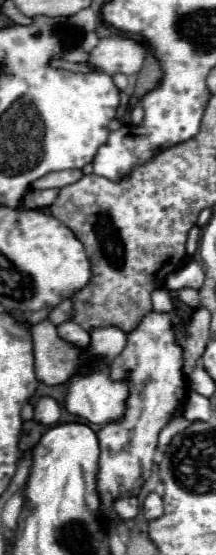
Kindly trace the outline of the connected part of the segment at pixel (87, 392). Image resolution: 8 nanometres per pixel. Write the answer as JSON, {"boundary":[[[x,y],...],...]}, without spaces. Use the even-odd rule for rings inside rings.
{"boundary":[[[93,365],[93,369],[97,371],[87,377],[77,375],[67,383],[69,393],[65,407],[87,423],[105,425],[121,419],[129,395],[127,385],[123,381],[113,381],[109,371],[103,371],[103,365]]]}

